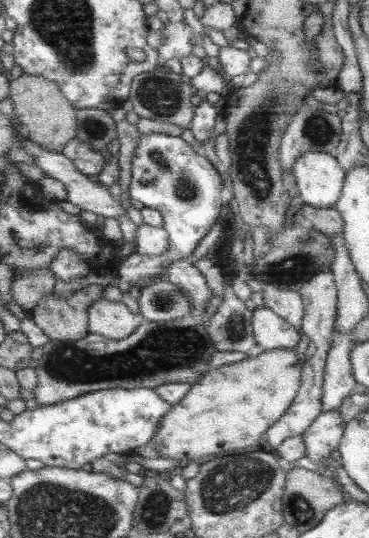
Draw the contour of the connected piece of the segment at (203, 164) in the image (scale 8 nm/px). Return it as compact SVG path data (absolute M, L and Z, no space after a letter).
M164 132L155 134L141 134L135 147L135 156L131 164L131 198L143 203L145 207L159 210L164 216L164 227L170 234L171 246L168 253L162 257L141 255L137 251L125 258L119 264L120 279L127 281L131 286L137 282L147 282L151 278L161 278L165 275L165 270L169 263L174 261L188 260L193 254L193 250L199 246L203 236L211 230L210 226L217 224L217 218L221 216L223 202L221 202L221 190L223 182L229 182L228 179L221 180L219 171L213 167L213 164L205 156L195 151L196 146L191 146L179 136L171 136Z

